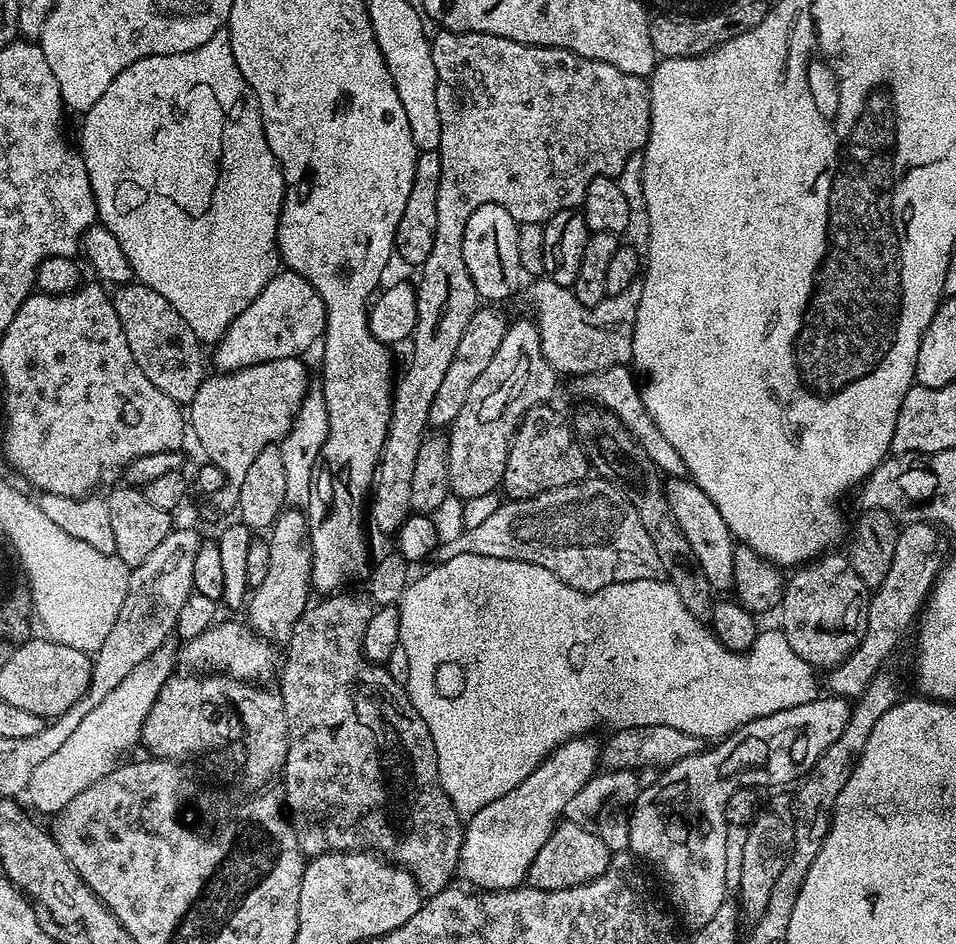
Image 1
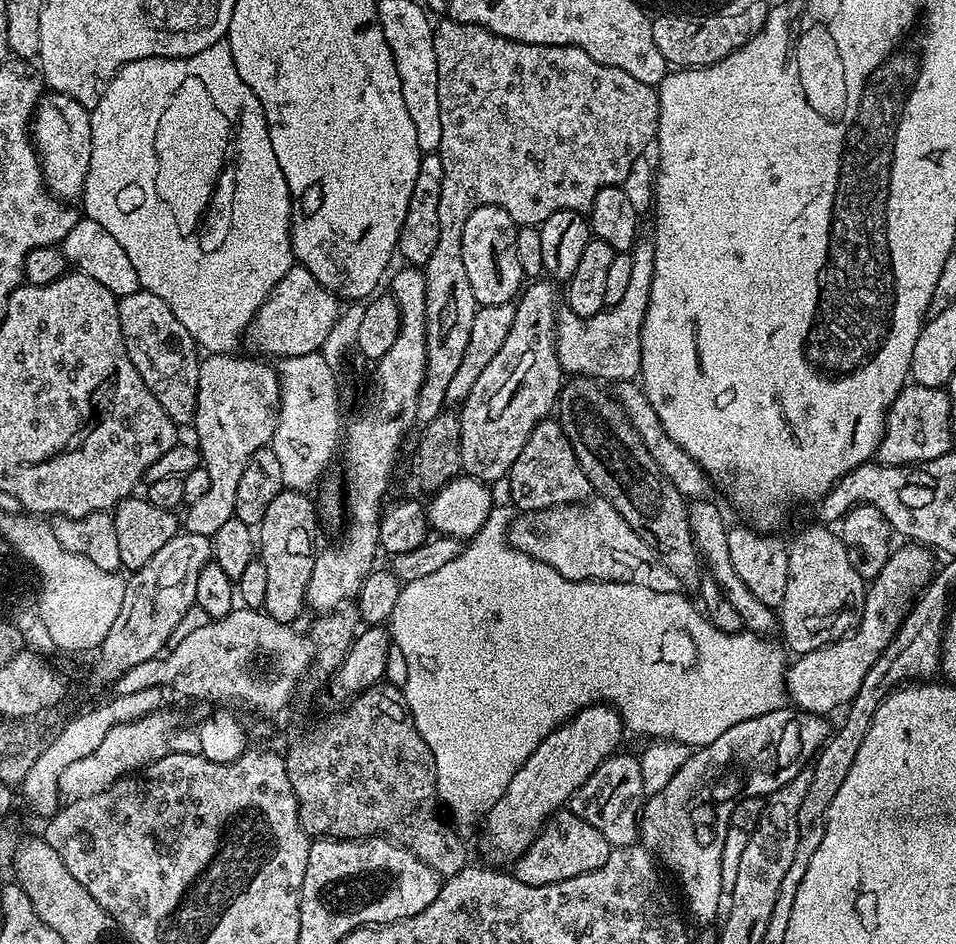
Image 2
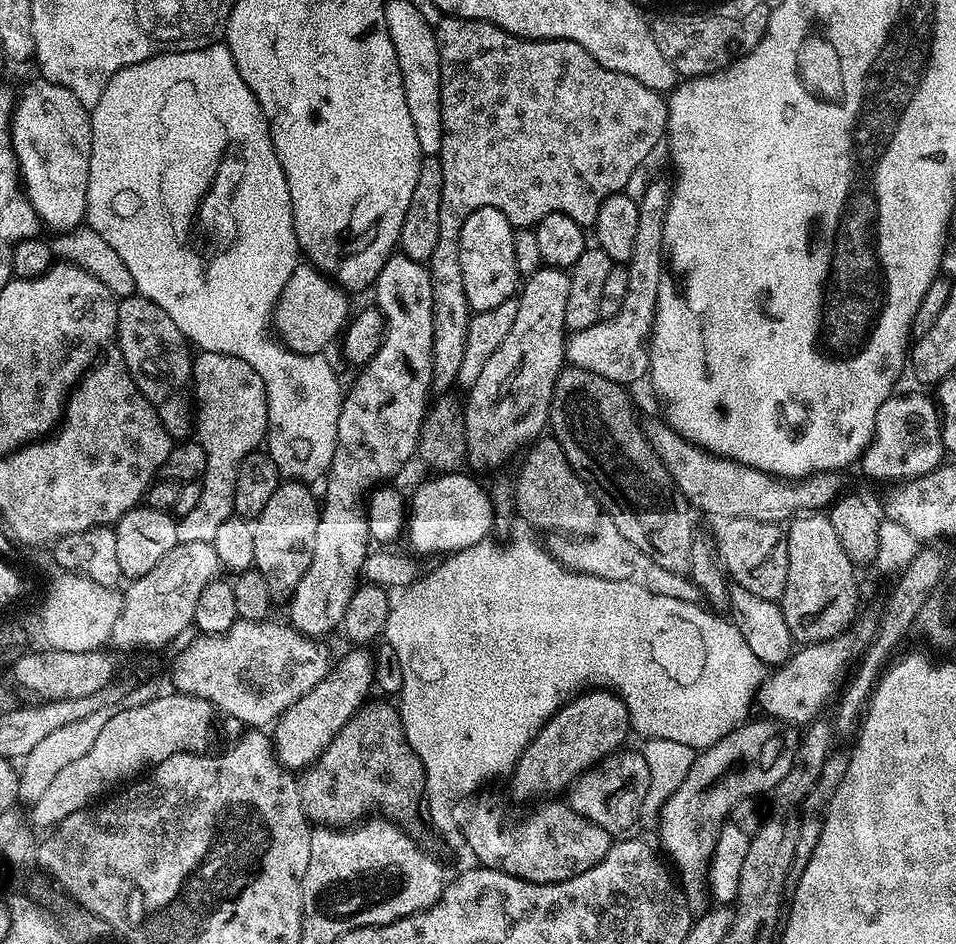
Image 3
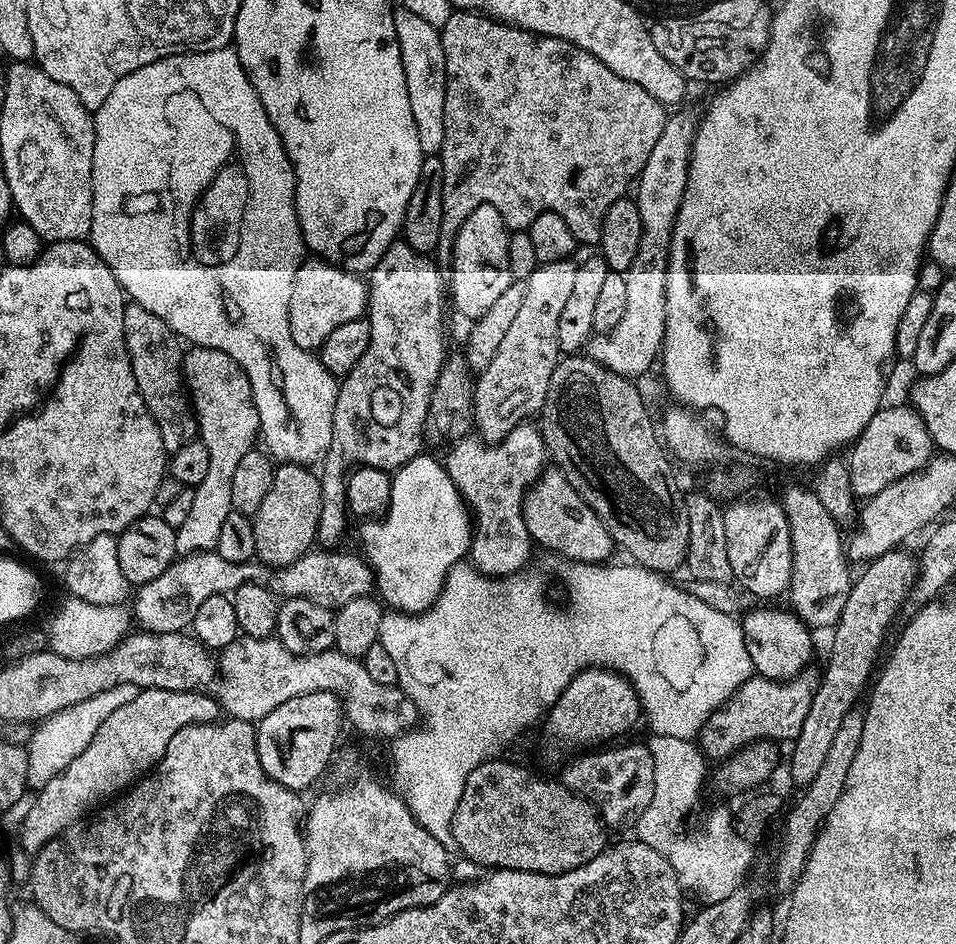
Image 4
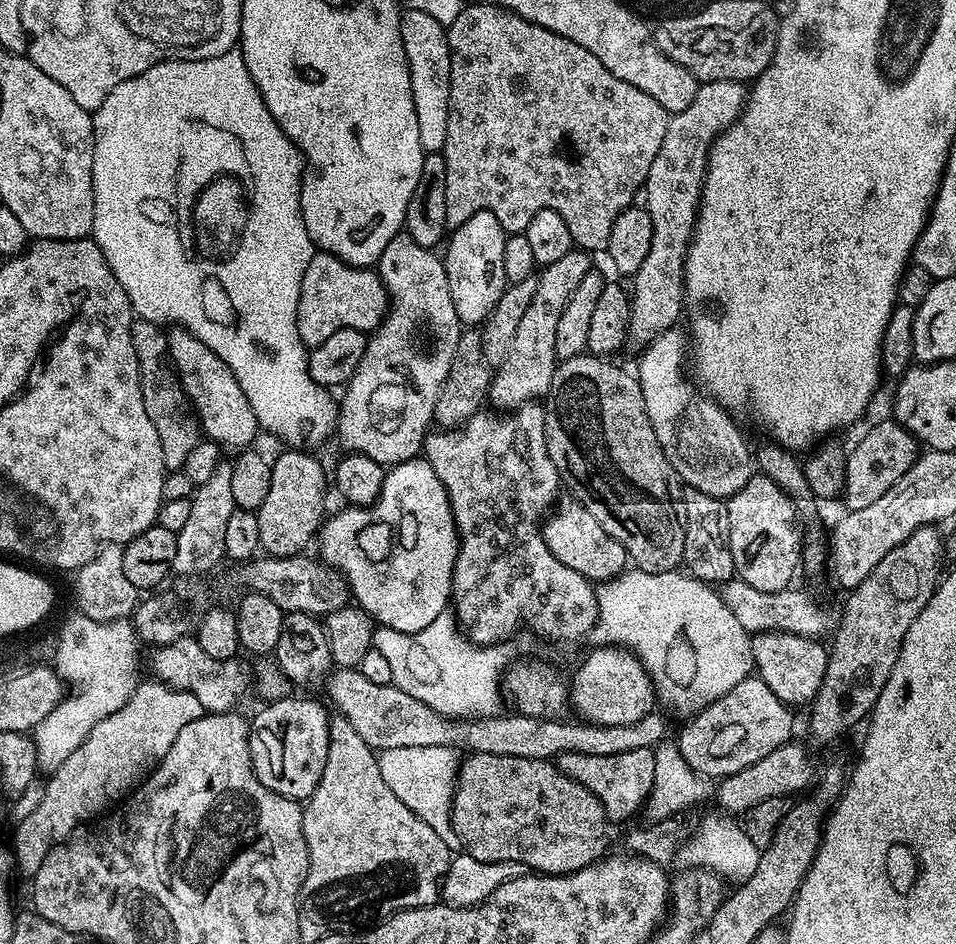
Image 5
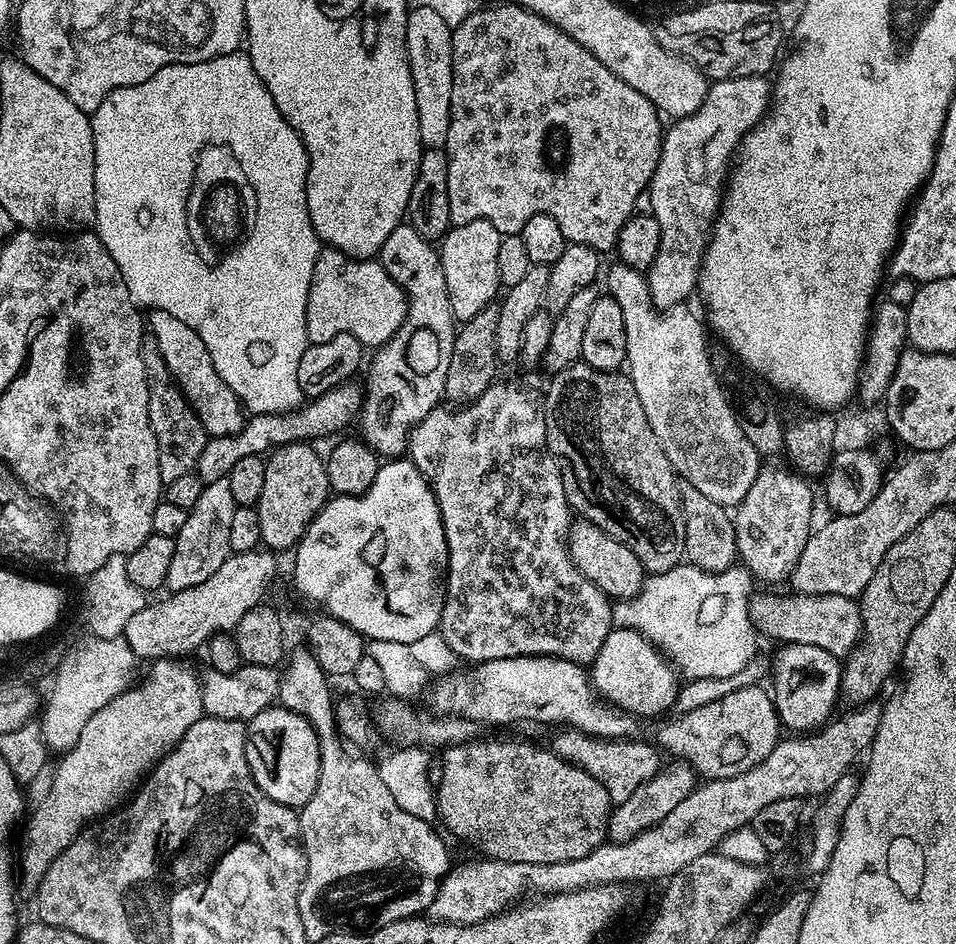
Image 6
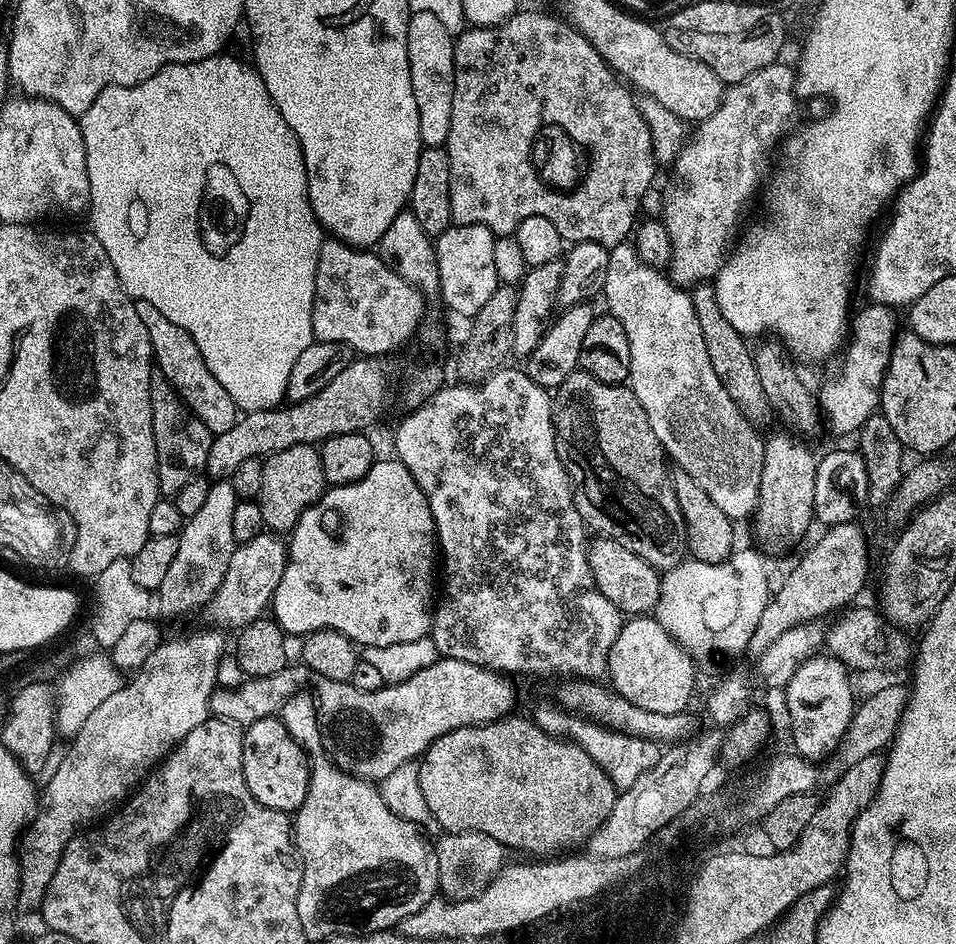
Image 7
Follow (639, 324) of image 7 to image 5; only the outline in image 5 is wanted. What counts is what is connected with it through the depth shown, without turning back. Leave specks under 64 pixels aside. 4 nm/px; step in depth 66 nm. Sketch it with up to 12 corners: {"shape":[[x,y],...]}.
{"shape":[[686,336],[647,341],[638,379],[681,481],[727,498],[754,475],[729,409],[686,371]]}

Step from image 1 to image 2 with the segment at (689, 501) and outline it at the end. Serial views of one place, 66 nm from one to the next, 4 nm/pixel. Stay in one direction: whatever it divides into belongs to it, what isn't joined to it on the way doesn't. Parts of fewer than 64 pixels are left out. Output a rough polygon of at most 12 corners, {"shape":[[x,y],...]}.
{"shape":[[693,500],[688,521],[707,571],[728,593],[744,628],[772,634],[778,616],[738,578],[729,525],[711,504]]}

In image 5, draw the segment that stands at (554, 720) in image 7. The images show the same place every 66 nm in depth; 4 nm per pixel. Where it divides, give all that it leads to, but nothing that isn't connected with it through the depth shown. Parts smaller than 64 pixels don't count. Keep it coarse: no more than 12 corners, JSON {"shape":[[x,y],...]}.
{"shape":[[652,748],[609,757],[570,752],[554,763],[630,819],[654,786]]}

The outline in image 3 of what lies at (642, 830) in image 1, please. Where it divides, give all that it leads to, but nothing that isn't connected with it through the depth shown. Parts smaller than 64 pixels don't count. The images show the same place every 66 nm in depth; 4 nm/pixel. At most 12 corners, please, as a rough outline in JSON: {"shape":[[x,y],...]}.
{"shape":[[751,719],[703,749],[661,807],[659,847],[696,872],[748,796],[790,774],[798,736]]}

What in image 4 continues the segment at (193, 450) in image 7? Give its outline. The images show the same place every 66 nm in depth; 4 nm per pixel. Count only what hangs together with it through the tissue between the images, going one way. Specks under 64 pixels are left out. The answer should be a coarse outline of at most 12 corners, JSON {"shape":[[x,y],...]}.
{"shape":[[124,305],[134,382],[165,453],[198,436],[182,341],[158,314]]}

